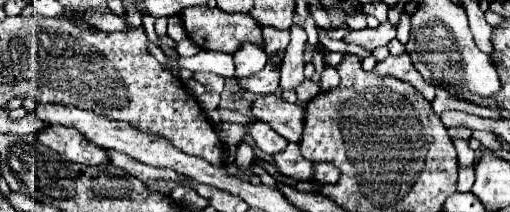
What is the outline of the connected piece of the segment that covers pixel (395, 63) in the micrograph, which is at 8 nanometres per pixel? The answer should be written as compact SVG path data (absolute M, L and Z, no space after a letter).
M407 54L403 56L389 56L387 60L379 62L375 68L373 68L375 76L395 76L397 80L403 80L403 82L409 82L413 88L417 88L425 100L433 100L435 98L435 86L431 84L425 84L425 80L421 78L421 74L415 70L415 66L411 64L411 58Z

